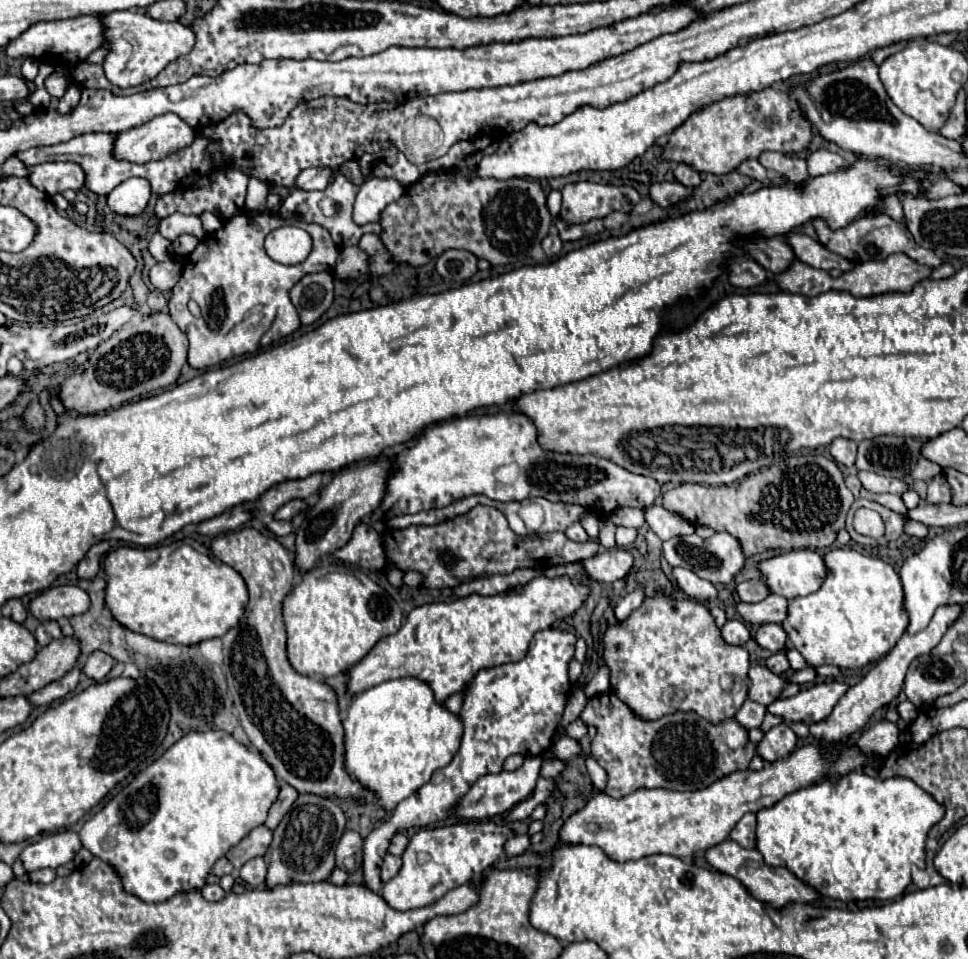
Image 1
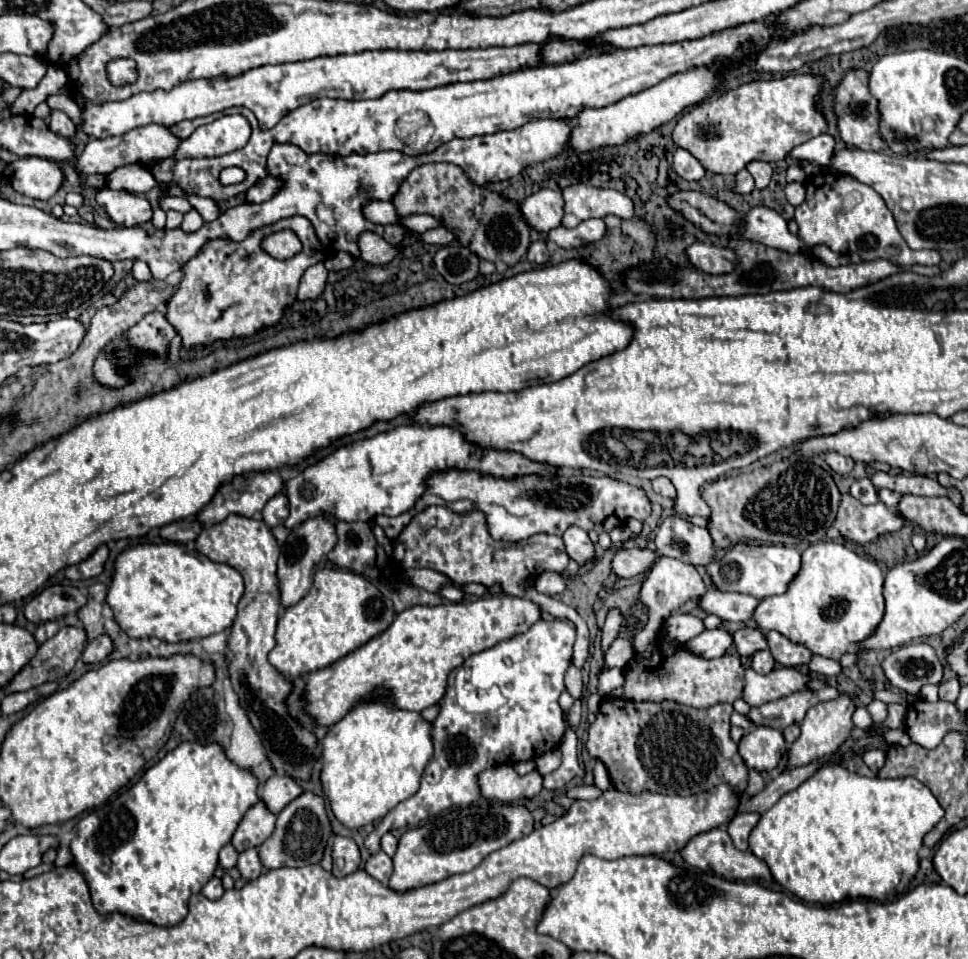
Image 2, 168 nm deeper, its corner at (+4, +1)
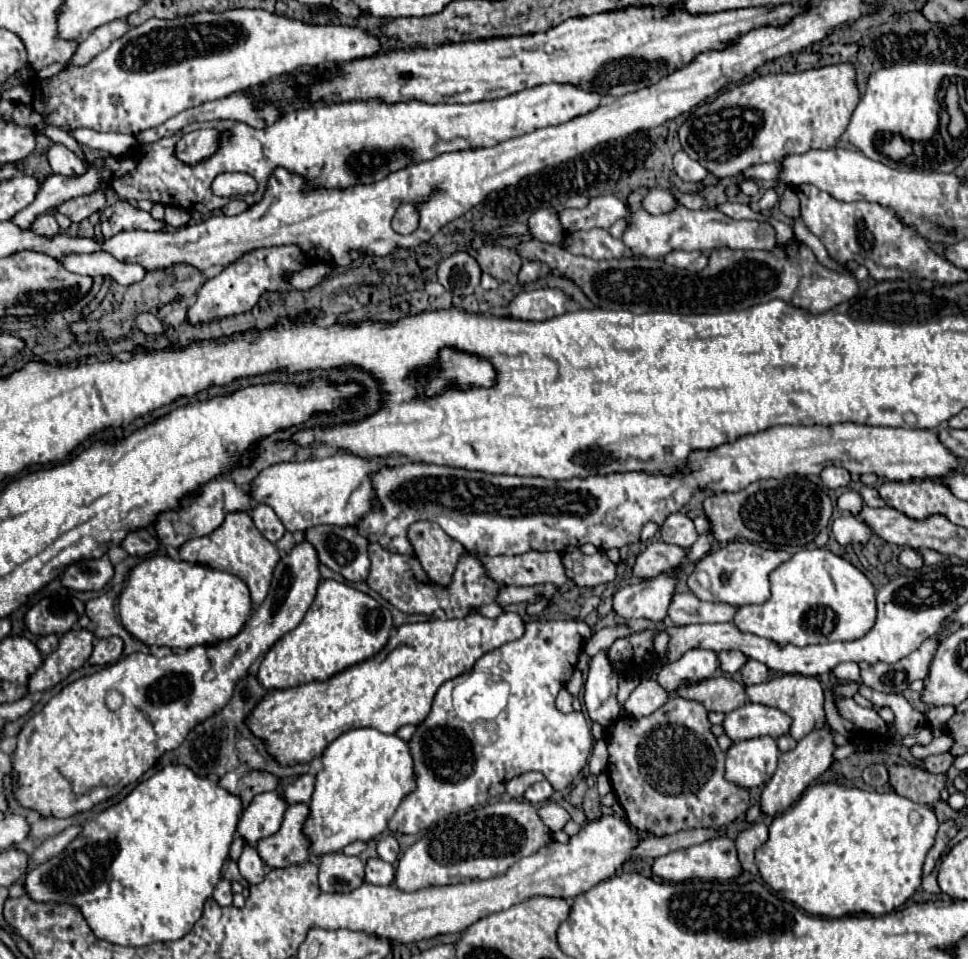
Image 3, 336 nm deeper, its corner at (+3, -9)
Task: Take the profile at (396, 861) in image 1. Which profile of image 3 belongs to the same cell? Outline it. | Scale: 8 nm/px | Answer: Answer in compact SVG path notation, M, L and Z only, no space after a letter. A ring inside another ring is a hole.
M370 858L366 864L366 882L390 886L394 882L394 866L380 858Z

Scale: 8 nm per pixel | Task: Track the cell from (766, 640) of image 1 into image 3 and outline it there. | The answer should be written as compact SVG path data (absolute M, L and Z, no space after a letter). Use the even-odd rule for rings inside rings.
M724 650L718 656L720 656L720 668L728 674L736 674L748 662L748 656L744 656L740 650Z

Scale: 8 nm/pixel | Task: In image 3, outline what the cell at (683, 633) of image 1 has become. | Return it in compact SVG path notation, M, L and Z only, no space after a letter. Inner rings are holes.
M716 676L716 678L706 678L700 682L692 682L686 686L680 686L676 690L678 696L686 700L696 700L704 704L708 712L732 712L748 702L748 696L744 692L744 684L726 678L726 676Z

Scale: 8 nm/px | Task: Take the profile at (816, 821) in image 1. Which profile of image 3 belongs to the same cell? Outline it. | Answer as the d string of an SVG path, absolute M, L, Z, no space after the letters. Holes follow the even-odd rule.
M824 782L810 786L798 802L772 820L768 842L756 850L756 866L774 892L782 894L812 916L840 918L850 912L880 916L898 910L916 892L922 878L922 864L926 852L934 844L936 832L936 814L896 792L880 794Z

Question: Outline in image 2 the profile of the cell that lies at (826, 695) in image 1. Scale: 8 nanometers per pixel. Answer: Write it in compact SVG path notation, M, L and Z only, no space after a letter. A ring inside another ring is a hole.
M827 686L819 692L807 690L807 692L795 692L787 698L779 698L773 702L765 702L761 706L755 706L749 710L747 718L755 724L755 726L769 726L769 728L777 728L783 730L791 724L799 724L805 716L805 712L815 706L821 700L835 700L839 696L839 690L833 686Z

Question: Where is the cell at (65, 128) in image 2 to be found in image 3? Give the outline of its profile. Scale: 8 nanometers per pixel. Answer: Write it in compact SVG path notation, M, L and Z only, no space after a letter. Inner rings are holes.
M52 144L48 150L48 162L54 174L64 174L64 176L78 176L84 172L84 162L64 144Z

